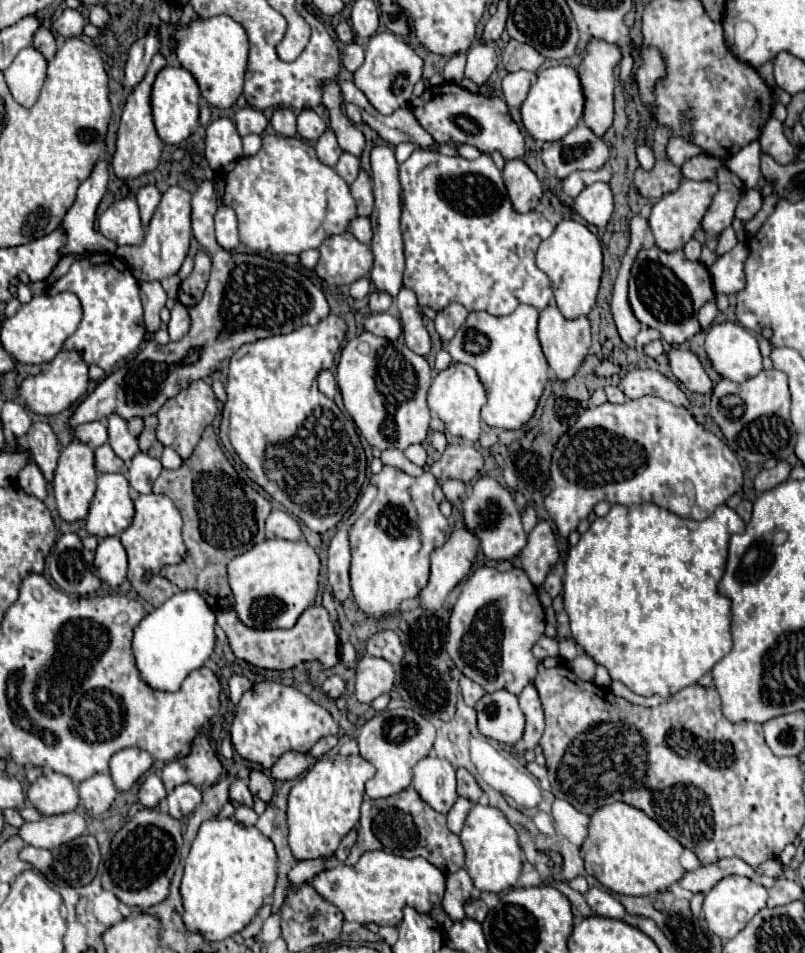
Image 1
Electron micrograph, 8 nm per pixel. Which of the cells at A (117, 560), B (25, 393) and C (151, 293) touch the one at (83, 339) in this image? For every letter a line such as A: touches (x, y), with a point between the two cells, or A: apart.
A: apart
B: touches (79, 354)
C: touches (142, 307)

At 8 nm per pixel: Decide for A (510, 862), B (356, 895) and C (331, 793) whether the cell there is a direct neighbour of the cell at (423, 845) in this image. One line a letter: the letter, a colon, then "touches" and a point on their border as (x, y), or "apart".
A: touches (463, 850)
B: touches (399, 855)
C: touches (360, 810)

